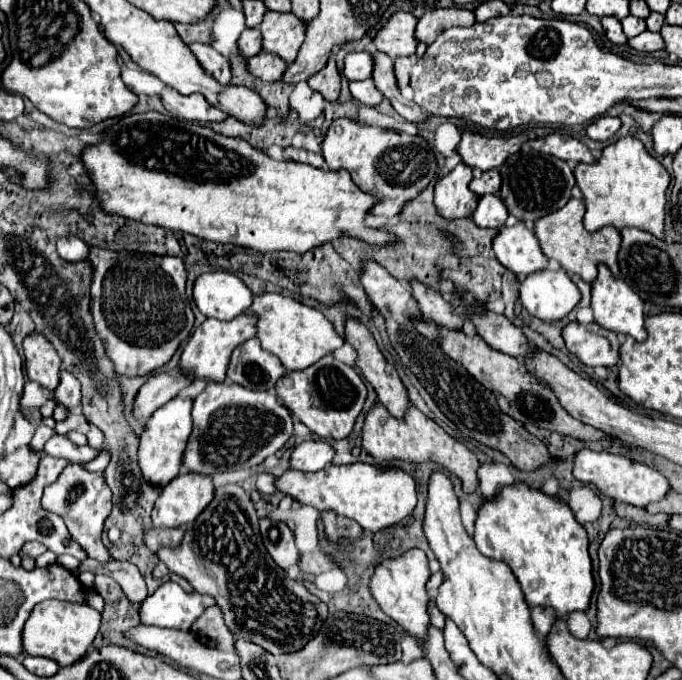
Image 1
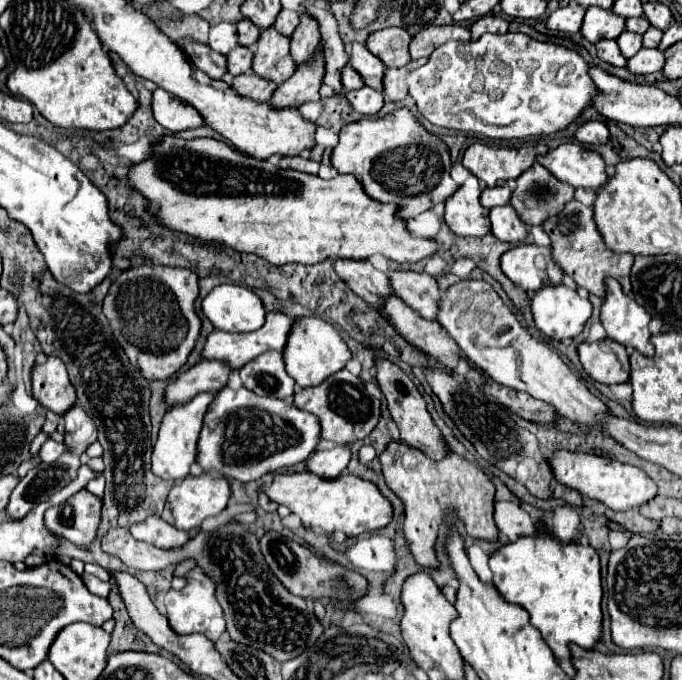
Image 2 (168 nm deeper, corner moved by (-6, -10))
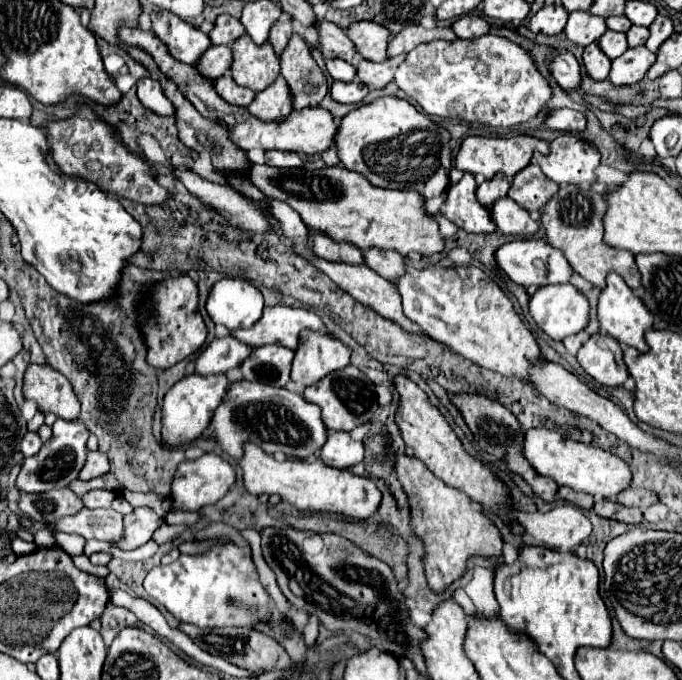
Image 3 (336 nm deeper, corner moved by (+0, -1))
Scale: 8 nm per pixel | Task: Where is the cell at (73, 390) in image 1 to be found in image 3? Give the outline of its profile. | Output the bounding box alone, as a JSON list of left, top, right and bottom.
[17,419,89,493]

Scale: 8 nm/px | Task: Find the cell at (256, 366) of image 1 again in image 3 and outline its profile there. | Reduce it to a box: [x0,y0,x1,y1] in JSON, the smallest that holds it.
[241,345,295,387]

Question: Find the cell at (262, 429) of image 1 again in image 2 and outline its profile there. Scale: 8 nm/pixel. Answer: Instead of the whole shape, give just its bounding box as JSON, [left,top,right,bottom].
[197,388,321,480]

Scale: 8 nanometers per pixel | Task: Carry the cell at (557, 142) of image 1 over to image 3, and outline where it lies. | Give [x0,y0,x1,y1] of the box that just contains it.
[533,133,599,183]

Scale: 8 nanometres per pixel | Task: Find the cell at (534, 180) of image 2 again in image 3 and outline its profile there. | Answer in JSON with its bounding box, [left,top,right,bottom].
[509,163,559,211]

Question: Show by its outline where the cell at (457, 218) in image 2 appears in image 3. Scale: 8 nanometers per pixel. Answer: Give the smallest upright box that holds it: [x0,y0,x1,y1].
[441,173,497,233]

